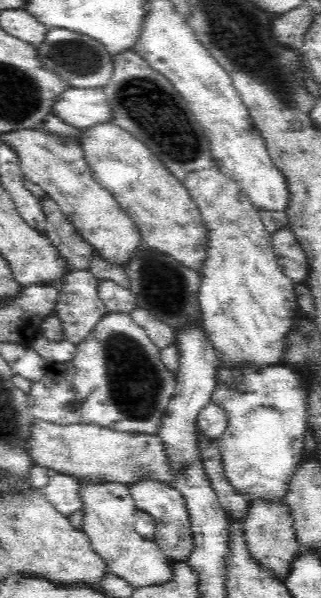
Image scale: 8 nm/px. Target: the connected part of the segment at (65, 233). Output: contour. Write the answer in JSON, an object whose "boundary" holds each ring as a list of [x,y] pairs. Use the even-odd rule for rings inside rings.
{"boundary":[[[51,198],[43,199],[41,203],[46,215],[44,233],[55,244],[60,255],[68,260],[72,269],[87,270],[93,257],[92,247],[68,221],[58,203]]]}

